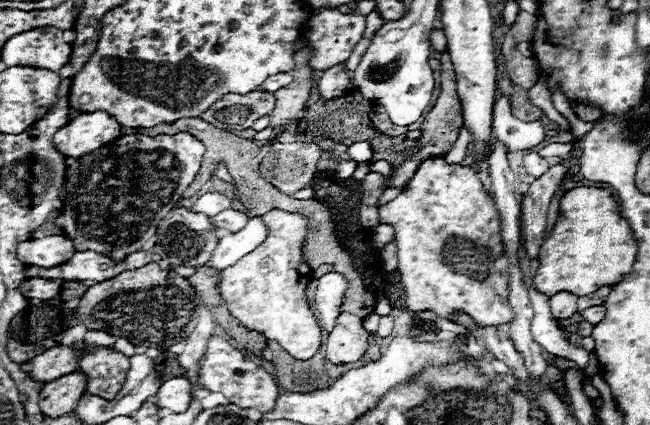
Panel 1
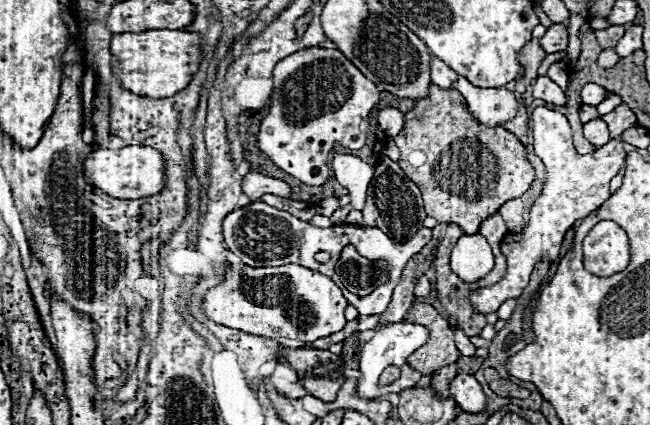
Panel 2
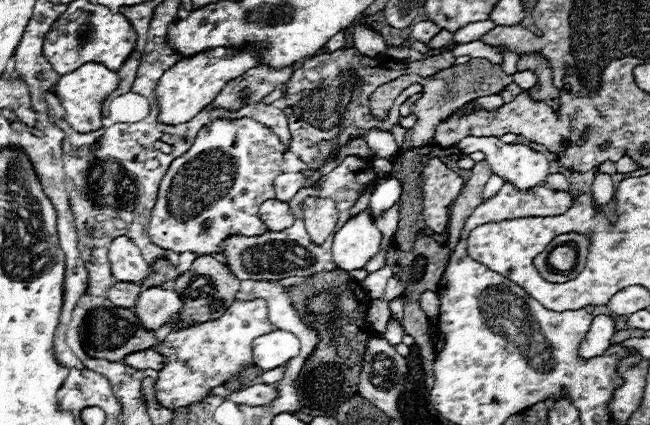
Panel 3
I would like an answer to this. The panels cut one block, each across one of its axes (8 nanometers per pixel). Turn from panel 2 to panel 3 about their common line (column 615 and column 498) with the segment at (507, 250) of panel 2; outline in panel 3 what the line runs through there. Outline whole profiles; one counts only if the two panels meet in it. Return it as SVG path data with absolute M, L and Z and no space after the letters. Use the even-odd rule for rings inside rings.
M468 136L462 139L458 148L462 154L470 155L475 151L484 152L486 161L491 167L492 174L498 174L504 182L510 182L514 184L518 190L526 192L530 188L536 188L536 186L544 186L546 178L548 178L548 168L550 168L550 162L546 158L546 154L540 154L536 150L532 150L530 146L516 146L516 144L504 144L499 137L475 137Z

